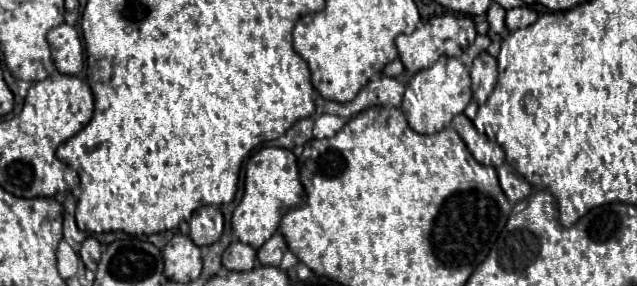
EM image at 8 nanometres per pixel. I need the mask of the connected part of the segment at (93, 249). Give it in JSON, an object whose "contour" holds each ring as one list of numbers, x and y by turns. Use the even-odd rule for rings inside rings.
{"contour":[[90,236,90,238,86,238,86,240,82,242,80,258,82,258,82,262,86,264,88,270,96,270,98,260,100,260,100,242,98,242,94,236]]}

